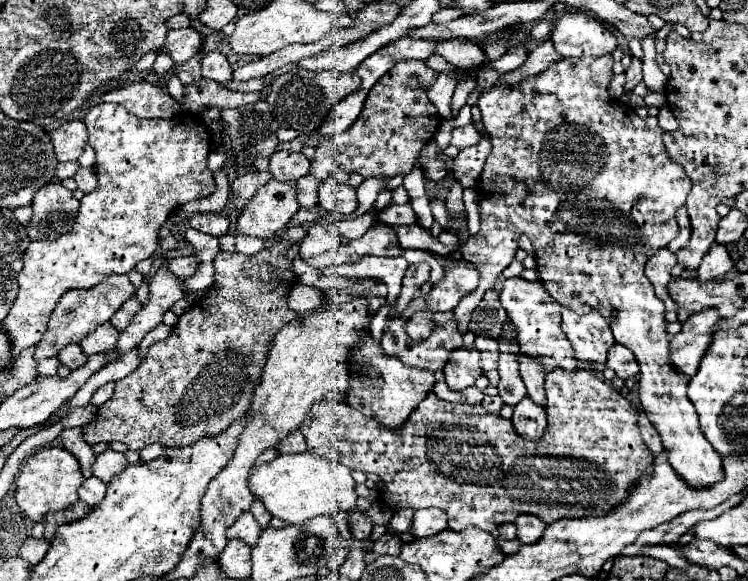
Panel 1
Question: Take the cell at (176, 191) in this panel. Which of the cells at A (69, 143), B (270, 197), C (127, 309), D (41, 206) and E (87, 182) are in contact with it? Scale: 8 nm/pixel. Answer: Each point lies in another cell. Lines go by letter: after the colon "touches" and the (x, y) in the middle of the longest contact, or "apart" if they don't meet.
A: touches (86, 130)
B: apart
C: apart
D: touches (65, 232)
E: touches (97, 181)

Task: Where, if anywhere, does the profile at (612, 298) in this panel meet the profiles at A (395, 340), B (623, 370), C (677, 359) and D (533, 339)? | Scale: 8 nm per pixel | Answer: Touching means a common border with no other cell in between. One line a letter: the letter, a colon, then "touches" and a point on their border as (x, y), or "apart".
A: touches (456, 323)
B: touches (634, 356)
C: touches (671, 364)
D: touches (550, 294)

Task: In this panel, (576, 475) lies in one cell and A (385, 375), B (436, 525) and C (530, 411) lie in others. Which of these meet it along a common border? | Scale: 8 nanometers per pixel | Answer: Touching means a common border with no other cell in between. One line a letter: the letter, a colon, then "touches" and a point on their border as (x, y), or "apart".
A: touches (382, 423)
B: touches (438, 508)
C: touches (542, 433)

